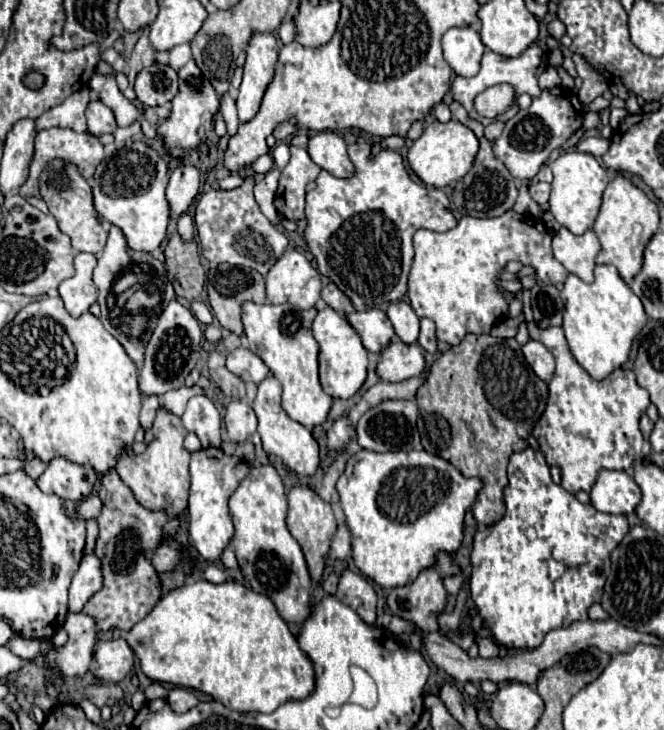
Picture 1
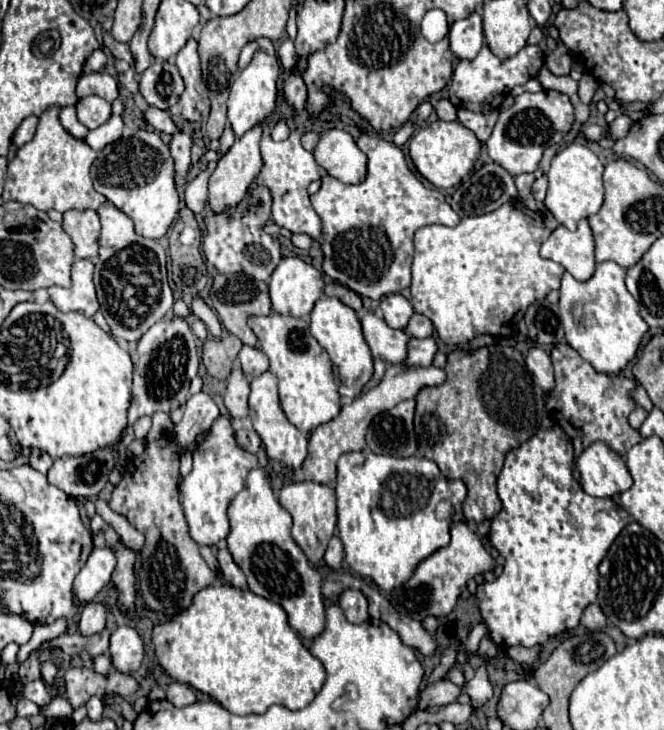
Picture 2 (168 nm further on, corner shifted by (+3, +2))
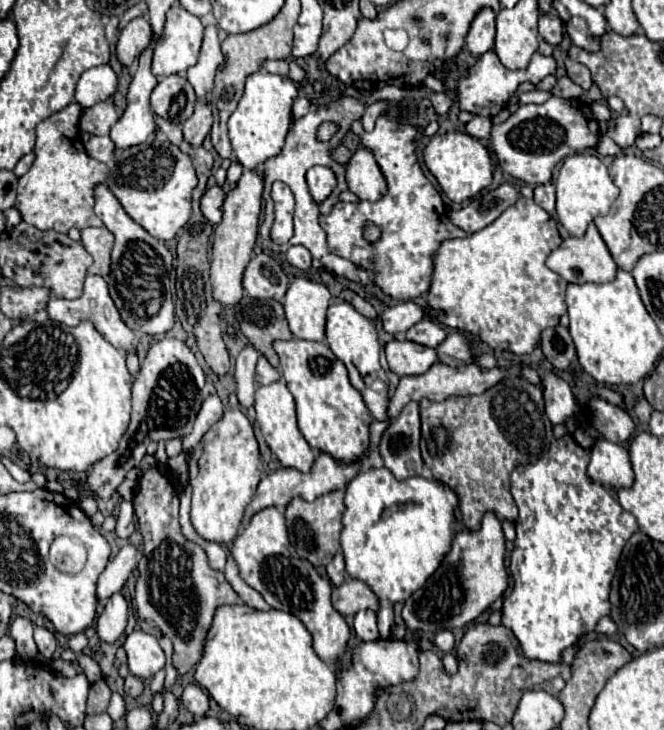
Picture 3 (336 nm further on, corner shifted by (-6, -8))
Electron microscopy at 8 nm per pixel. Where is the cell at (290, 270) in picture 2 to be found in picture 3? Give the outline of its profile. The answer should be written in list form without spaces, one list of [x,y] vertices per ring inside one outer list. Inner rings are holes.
[[[296,278],[284,298],[284,310],[294,338],[324,342],[326,310],[330,306],[330,292],[324,284]]]

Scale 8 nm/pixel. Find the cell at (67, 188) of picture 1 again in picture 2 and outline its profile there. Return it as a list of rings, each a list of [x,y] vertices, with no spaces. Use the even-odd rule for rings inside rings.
[[[67,210],[63,212],[63,230],[75,244],[77,258],[95,258],[99,248],[101,222],[95,210]]]

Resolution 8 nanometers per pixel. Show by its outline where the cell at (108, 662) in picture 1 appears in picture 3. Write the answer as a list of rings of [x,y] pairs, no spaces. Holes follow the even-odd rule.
[[[142,630],[126,636],[124,648],[128,652],[128,668],[138,678],[150,678],[166,664],[166,656],[158,644],[158,638]]]

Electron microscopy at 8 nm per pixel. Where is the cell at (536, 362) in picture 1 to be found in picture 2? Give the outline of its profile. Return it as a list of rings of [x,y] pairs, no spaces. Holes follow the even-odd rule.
[[[531,346],[527,356],[525,356],[525,364],[527,364],[529,372],[533,374],[535,384],[541,386],[545,392],[549,392],[553,388],[553,364],[551,364],[551,356],[543,348]]]

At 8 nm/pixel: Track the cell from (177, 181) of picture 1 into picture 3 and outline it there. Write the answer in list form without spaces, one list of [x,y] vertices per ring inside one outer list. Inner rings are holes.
[[[198,100],[194,114],[184,124],[184,138],[192,146],[202,146],[204,138],[210,132],[210,126],[212,126],[212,110],[210,110],[210,106],[206,106],[204,102]]]

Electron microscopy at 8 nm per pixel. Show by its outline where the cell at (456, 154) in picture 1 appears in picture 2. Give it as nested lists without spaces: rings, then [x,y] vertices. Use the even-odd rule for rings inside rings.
[[[435,120],[427,128],[417,130],[409,140],[409,156],[415,168],[435,188],[451,188],[459,184],[461,178],[473,170],[479,150],[481,150],[481,142],[477,140],[477,136],[457,120],[455,122]]]

